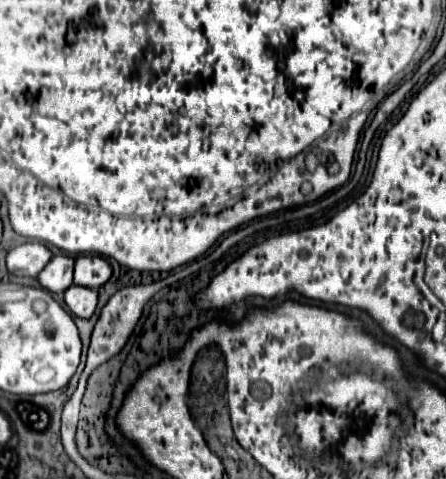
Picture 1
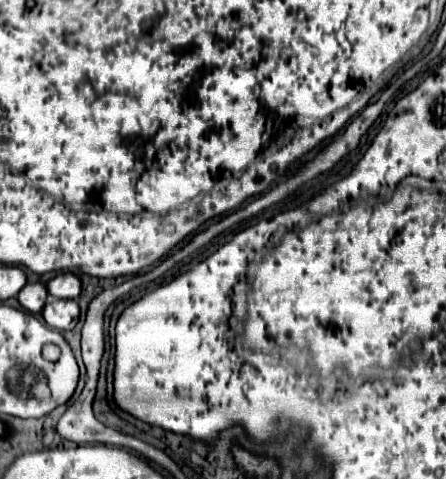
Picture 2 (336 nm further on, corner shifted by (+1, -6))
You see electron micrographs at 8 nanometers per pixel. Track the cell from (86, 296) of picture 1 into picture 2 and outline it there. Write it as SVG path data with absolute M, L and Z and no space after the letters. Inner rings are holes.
M48 296L42 316L50 328L64 332L64 330L72 330L78 324L80 308L74 300L62 300L62 298Z

